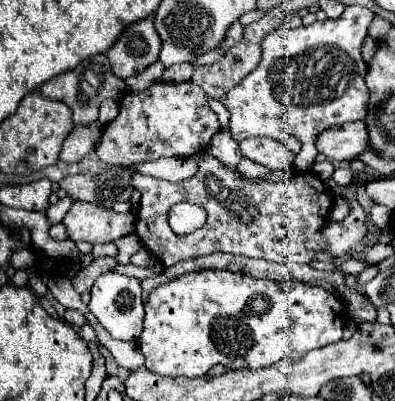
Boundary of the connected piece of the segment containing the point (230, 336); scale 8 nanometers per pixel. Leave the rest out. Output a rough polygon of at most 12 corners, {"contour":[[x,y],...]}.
{"contour":[[225,269],[145,305],[151,373],[263,369],[343,339],[335,293]]}

